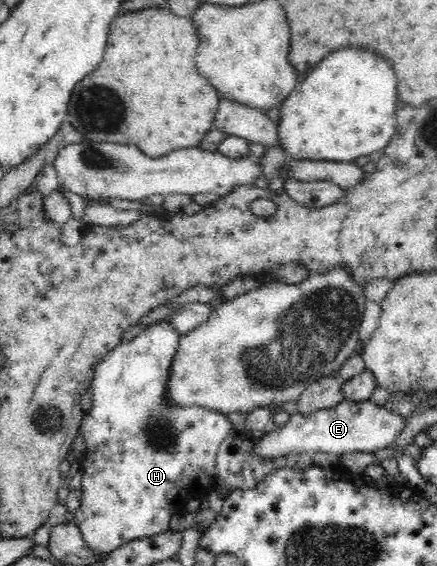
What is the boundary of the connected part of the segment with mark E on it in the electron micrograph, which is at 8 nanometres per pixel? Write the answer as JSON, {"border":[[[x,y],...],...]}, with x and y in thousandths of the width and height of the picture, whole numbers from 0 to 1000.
{"border":[[[787,705],[773,717],[732,723],[709,731],[680,728],[664,733],[650,753],[629,753],[618,765],[604,767],[595,781],[581,784],[581,800],[600,811],[620,811],[659,800],[762,799],[778,804],[789,799],[863,799],[892,784],[924,763],[938,737],[906,733],[851,708],[801,708]]]}

